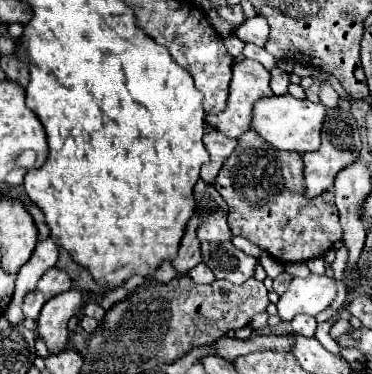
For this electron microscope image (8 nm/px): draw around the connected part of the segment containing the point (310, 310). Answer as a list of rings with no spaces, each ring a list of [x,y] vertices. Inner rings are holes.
[[[310,274],[308,278],[294,278],[288,286],[288,292],[278,300],[278,316],[284,322],[290,322],[296,314],[316,316],[322,310],[330,308],[336,298],[336,278]]]

